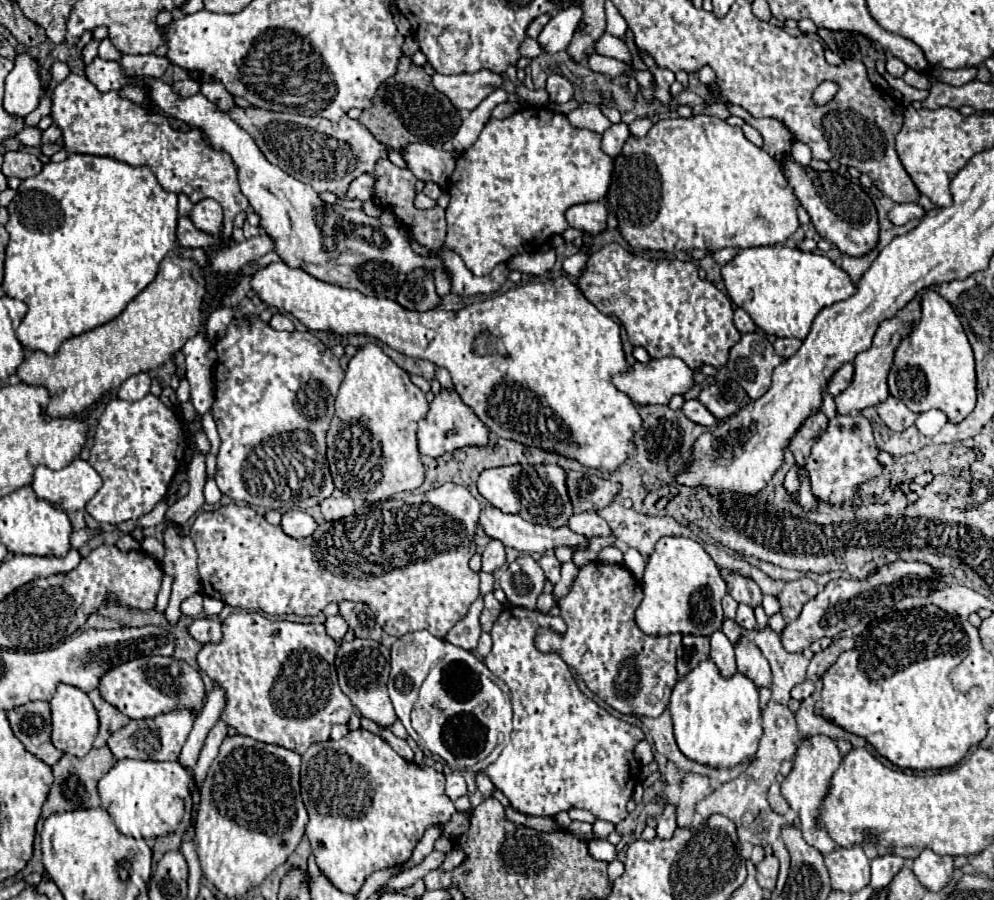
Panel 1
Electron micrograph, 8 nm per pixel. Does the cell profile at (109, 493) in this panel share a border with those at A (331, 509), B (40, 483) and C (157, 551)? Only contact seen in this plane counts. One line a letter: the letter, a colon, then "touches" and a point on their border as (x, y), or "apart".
A: apart
B: touches (99, 487)
C: apart

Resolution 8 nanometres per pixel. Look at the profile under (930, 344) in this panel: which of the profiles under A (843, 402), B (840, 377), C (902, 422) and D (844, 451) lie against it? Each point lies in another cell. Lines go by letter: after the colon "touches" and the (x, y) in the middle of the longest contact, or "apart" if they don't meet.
A: touches (905, 337)
B: apart
C: touches (904, 404)
D: apart

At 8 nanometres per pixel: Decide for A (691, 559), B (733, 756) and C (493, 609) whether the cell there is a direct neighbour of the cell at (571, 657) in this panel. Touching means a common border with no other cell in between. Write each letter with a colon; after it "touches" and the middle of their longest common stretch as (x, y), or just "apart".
A: touches (638, 625)
B: touches (672, 692)
C: apart

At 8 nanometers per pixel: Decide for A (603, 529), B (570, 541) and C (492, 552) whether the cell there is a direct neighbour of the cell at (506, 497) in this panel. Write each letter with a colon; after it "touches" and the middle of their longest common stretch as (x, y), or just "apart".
A: touches (570, 517)
B: touches (526, 519)
C: apart

